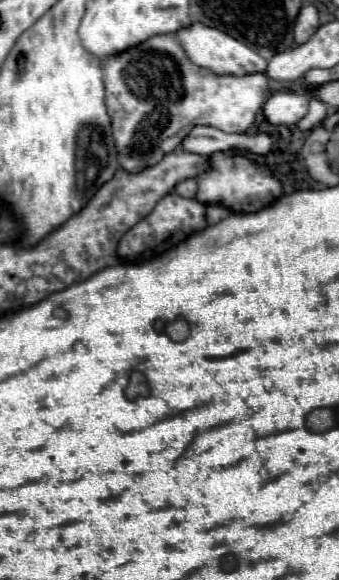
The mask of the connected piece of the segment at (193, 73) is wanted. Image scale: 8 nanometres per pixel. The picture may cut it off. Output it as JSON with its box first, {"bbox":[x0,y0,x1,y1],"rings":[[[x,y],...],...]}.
{"bbox":[103,36,269,172],"rings":[[[153,36],[147,42],[141,42],[139,46],[123,52],[121,56],[107,58],[103,66],[105,66],[105,78],[103,78],[105,104],[107,104],[107,114],[111,116],[117,160],[121,168],[127,172],[141,172],[143,168],[157,164],[165,156],[161,144],[167,138],[179,134],[187,126],[213,126],[223,132],[235,132],[235,134],[247,132],[265,104],[265,88],[269,80],[265,74],[251,74],[239,78],[239,76],[217,76],[207,68],[199,68],[187,58],[175,36]]]}

